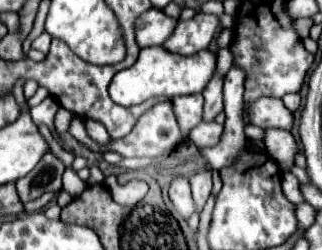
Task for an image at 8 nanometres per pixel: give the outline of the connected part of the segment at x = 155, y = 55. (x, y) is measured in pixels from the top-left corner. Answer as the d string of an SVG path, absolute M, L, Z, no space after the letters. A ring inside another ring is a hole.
M151 46L139 52L139 58L131 68L121 70L117 72L117 76L113 76L109 84L109 96L119 106L137 106L155 96L175 98L183 94L201 94L205 84L213 76L215 66L217 66L217 58L211 50L197 52L193 56L177 56L167 52L165 48Z

